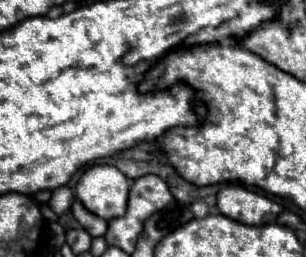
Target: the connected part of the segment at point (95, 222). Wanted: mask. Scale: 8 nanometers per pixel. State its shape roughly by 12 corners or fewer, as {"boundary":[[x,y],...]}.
{"boundary":[[73,201],[71,213],[91,237],[105,233],[107,221],[89,213],[81,201]]}

